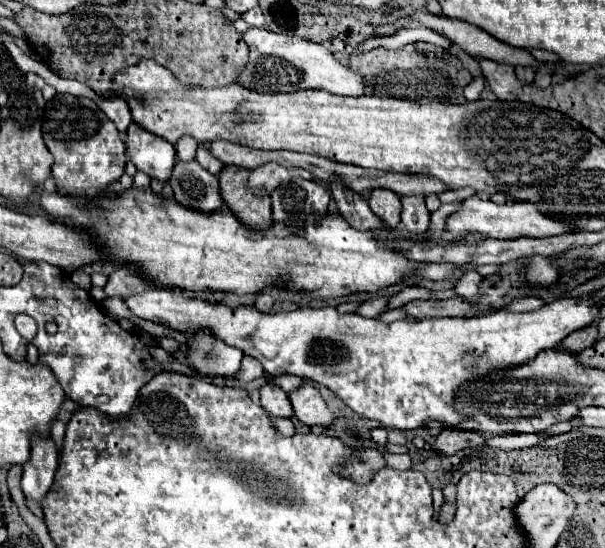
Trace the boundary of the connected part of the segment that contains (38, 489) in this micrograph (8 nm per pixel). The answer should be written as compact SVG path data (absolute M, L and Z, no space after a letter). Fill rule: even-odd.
M51 439L33 441L31 459L27 461L27 465L23 465L23 479L21 479L25 499L41 503L53 485L55 471L57 471L55 443Z

